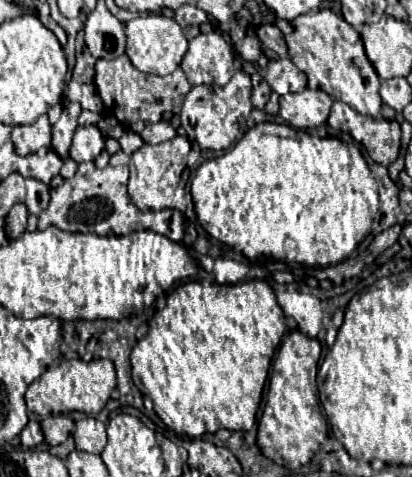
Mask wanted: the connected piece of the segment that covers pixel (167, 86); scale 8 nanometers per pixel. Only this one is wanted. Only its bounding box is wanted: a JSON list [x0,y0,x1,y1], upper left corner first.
[93,54,191,134]

